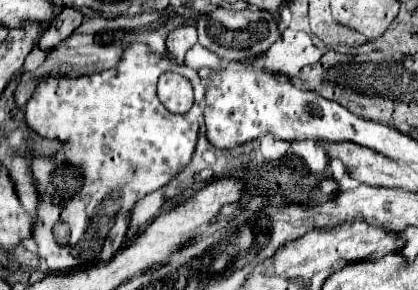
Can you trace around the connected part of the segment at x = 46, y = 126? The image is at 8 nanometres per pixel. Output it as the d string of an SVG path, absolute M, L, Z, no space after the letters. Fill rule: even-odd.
M144 44L128 46L120 62L110 70L76 78L44 78L36 86L32 98L24 106L26 126L38 136L64 142L54 156L32 158L32 174L38 182L40 200L38 216L32 226L32 238L38 244L38 256L46 262L50 272L66 272L92 262L110 260L120 250L128 232L128 218L134 204L160 186L166 186L176 176L178 166L190 162L196 150L202 102L204 84L196 70L184 64L174 64L168 60L168 56L156 54ZM168 70L182 72L194 88L194 106L186 114L170 114L156 96L158 76ZM56 232L66 234L62 240L58 240Z

